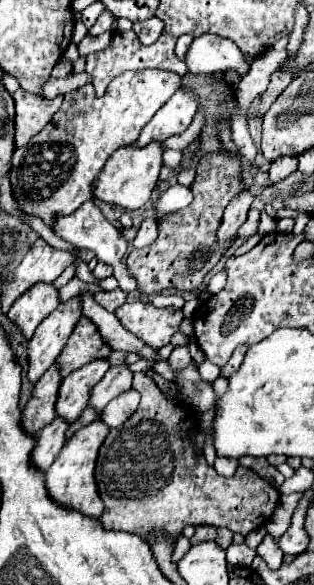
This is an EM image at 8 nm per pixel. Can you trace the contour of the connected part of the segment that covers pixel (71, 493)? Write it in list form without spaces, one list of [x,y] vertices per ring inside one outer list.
[[[97,419],[71,435],[71,439],[61,449],[61,455],[57,455],[57,459],[53,461],[53,467],[49,467],[49,471],[45,471],[45,485],[47,485],[49,495],[55,501],[69,505],[73,509],[79,509],[85,515],[101,517],[103,503],[101,503],[101,497],[97,495],[95,463],[97,463],[99,447],[103,445],[107,433],[109,433],[109,427],[101,419]]]

